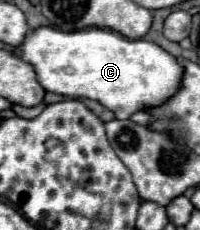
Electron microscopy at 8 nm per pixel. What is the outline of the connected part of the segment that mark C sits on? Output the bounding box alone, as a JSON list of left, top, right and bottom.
[18,26,182,120]

